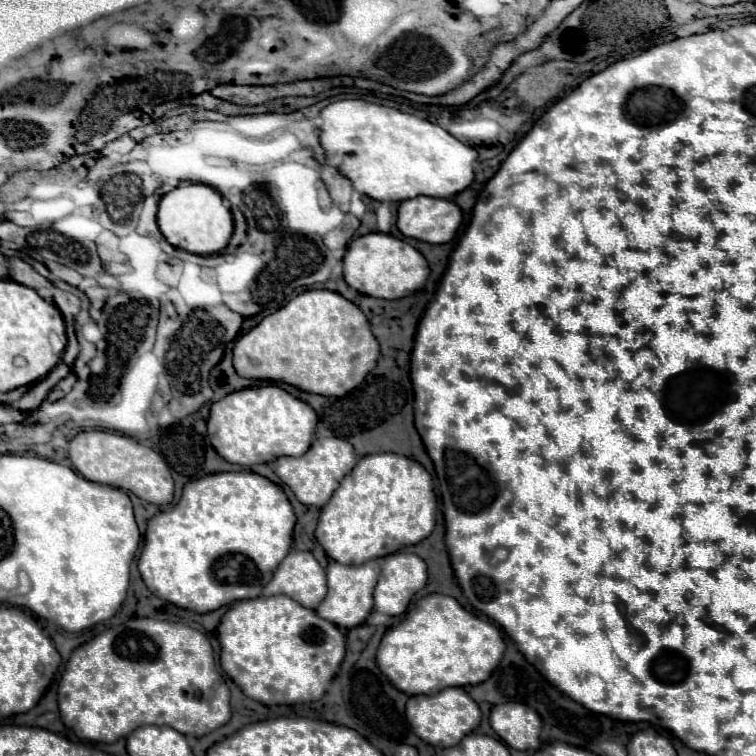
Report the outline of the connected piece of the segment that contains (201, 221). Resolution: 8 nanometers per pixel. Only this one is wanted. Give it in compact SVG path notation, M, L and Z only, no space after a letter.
M188 183L172 189L160 199L158 227L170 245L196 255L214 255L228 245L234 221L230 209L224 205L224 199L216 189L200 183Z

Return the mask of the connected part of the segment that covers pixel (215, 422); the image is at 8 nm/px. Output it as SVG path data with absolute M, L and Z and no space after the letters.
M278 385L248 387L234 391L210 407L208 419L208 439L228 463L236 465L256 465L268 463L282 455L300 457L308 451L316 427L314 409L286 393Z

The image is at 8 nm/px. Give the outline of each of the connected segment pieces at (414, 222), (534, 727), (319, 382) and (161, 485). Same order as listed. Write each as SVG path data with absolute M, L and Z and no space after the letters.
M420 195L400 203L396 225L404 237L438 245L454 239L460 221L462 211L456 203Z
M502 703L492 707L490 727L512 749L540 749L540 715L524 703Z
M312 289L300 293L276 313L264 317L250 333L236 339L232 351L234 351L234 369L240 377L282 381L302 391L318 393L324 397L342 397L352 389L356 389L364 381L364 377L376 367L376 359L380 353L378 341L374 339L360 307L344 299L340 293L326 289Z
M106 431L78 433L70 441L70 461L76 471L88 481L118 487L122 491L132 491L136 497L156 505L166 505L172 501L174 481L168 471L168 465L154 449L136 443L132 437Z

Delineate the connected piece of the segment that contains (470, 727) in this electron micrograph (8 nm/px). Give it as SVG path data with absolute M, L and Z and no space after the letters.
M448 687L436 695L414 695L406 703L406 719L412 731L426 743L438 747L454 747L460 739L474 731L480 723L480 709L462 687Z

